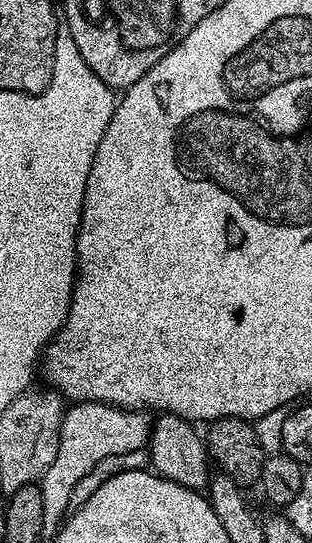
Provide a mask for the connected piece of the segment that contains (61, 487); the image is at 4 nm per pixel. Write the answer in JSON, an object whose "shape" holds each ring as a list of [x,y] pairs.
{"shape":[[[79,402],[71,407],[62,415],[62,445],[56,452],[56,460],[52,460],[40,479],[46,516],[54,524],[61,523],[67,517],[76,484],[80,484],[80,480],[84,480],[84,476],[88,476],[88,472],[100,464],[100,460],[141,450],[151,439],[151,419],[146,419],[142,415],[145,413],[137,409],[112,406],[105,402]]]}

